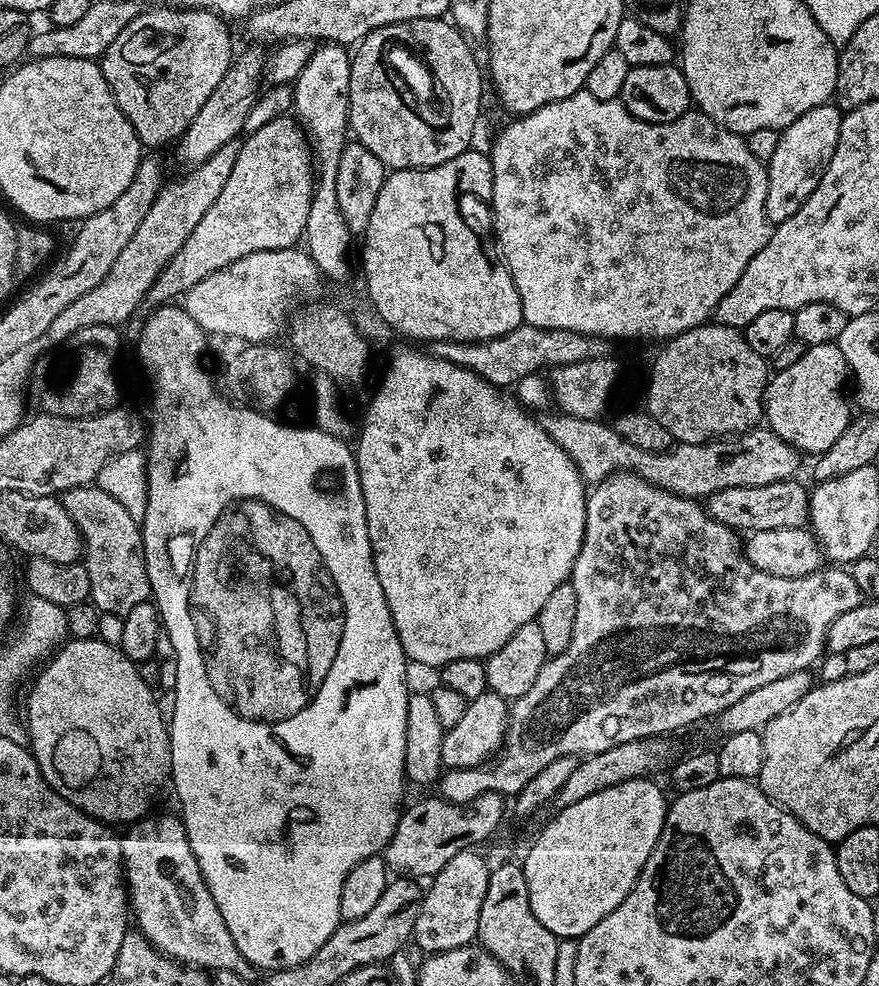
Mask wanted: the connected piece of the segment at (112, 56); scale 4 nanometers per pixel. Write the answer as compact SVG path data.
M152 8L142 10L110 42L98 63L122 114L134 126L141 145L148 150L163 149L163 144L171 145L180 139L182 133L194 122L194 114L202 110L206 98L210 98L214 86L222 82L222 74L234 59L232 36L228 33L225 17L207 12L204 8Z

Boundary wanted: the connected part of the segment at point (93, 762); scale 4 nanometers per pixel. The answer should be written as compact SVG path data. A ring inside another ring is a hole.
M98 638L90 640L69 639L55 649L54 655L44 666L45 668L40 673L38 673L39 671L35 673L35 676L37 675L36 681L33 682L32 689L28 692L28 720L26 716L26 740L30 745L30 755L36 760L39 775L44 776L48 785L62 798L69 800L74 807L81 808L87 816L103 820L109 826L117 826L116 824L135 825L137 820L144 819L153 811L152 803L155 802L156 795L163 790L164 784L166 788L172 771L172 744L168 740L166 721L162 718L162 714L158 714L154 688L142 682L142 677L133 660L126 658L126 654L119 648L110 646Z

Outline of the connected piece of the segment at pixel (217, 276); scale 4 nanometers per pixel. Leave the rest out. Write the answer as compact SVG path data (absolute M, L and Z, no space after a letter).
M299 247L295 248L283 248L282 250L270 250L269 252L255 252L254 254L246 254L242 258L238 258L233 264L227 264L222 270L217 272L211 272L209 276L202 282L198 282L194 286L190 286L190 290L185 292L182 297L182 311L186 314L190 314L190 318L194 318L194 322L200 327L205 334L211 334L212 332L216 336L233 336L234 339L240 340L236 342L268 342L280 332L280 327L285 327L286 321L289 319L292 303L299 298L300 295L308 296L316 287L322 282L321 272L318 270L318 266L310 257L308 257L307 251L301 250Z

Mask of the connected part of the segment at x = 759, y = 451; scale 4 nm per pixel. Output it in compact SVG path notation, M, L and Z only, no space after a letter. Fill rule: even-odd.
M563 414L543 417L542 423L546 434L570 454L574 466L580 472L589 485L595 486L601 480L612 475L613 472L633 471L643 480L649 480L654 486L658 486L667 492L673 492L679 496L691 496L693 498L707 498L716 491L727 490L731 487L758 487L766 486L767 483L782 482L793 479L800 468L801 453L794 446L790 446L778 434L774 434L767 426L751 428L749 432L742 432L727 438L709 440L706 444L682 444L677 443L675 447L667 452L647 452L638 450L638 446L630 446L630 442L622 439L603 419L587 420L586 418L574 418Z

